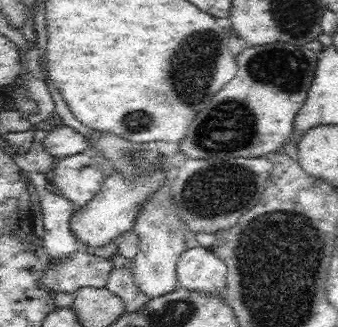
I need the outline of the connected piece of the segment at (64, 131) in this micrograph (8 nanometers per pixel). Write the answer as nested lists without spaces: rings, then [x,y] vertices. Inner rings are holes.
[[[58,125],[49,130],[42,144],[45,151],[56,159],[88,150],[87,138],[67,125]]]

